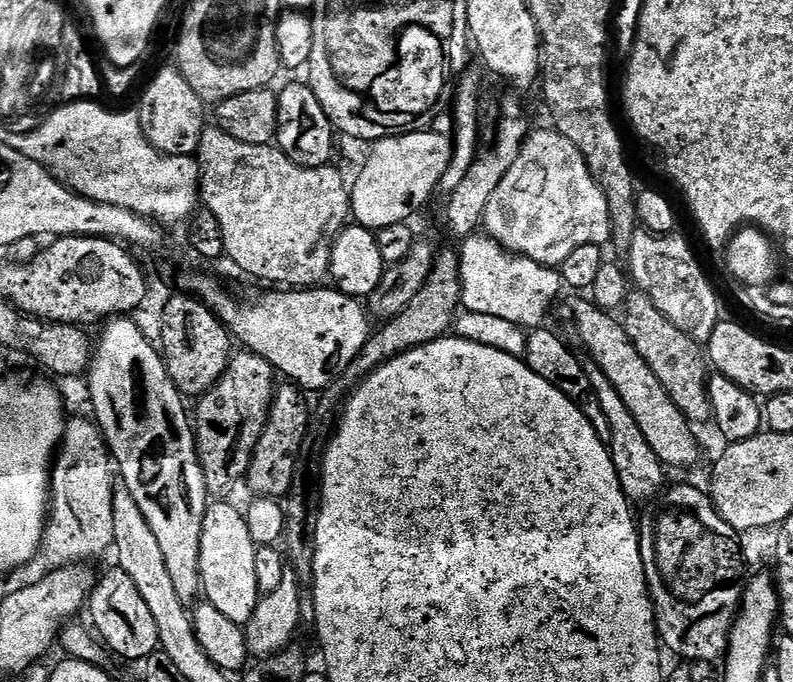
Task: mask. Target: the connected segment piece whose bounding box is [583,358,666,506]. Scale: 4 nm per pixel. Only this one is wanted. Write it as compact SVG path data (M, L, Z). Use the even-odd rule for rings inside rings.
M590 358L583 361L583 366L590 378L592 392L602 406L602 414L606 414L606 422L610 422L610 438L607 446L609 452L612 453L614 470L618 474L618 482L622 490L628 495L633 505L648 504L652 499L655 501L666 488L666 483L664 484L665 464L658 458L658 454L654 454L650 442L646 442L646 437L642 434L638 422L634 422L630 410L626 410L626 402L622 402L618 390L610 386L610 378L606 378L606 374L602 374L600 367Z

